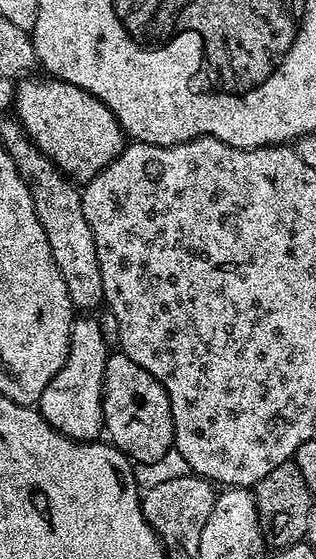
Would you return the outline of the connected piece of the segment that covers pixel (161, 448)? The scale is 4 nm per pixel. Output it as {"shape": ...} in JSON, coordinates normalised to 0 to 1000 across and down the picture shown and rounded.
{"shape":[[[370,628],[348,637],[339,655],[348,683],[396,689],[396,762],[386,767],[342,769],[342,787],[367,796],[399,818],[424,826],[478,828],[516,819],[547,792],[547,744],[528,699],[465,664],[453,664],[411,639]]]}

